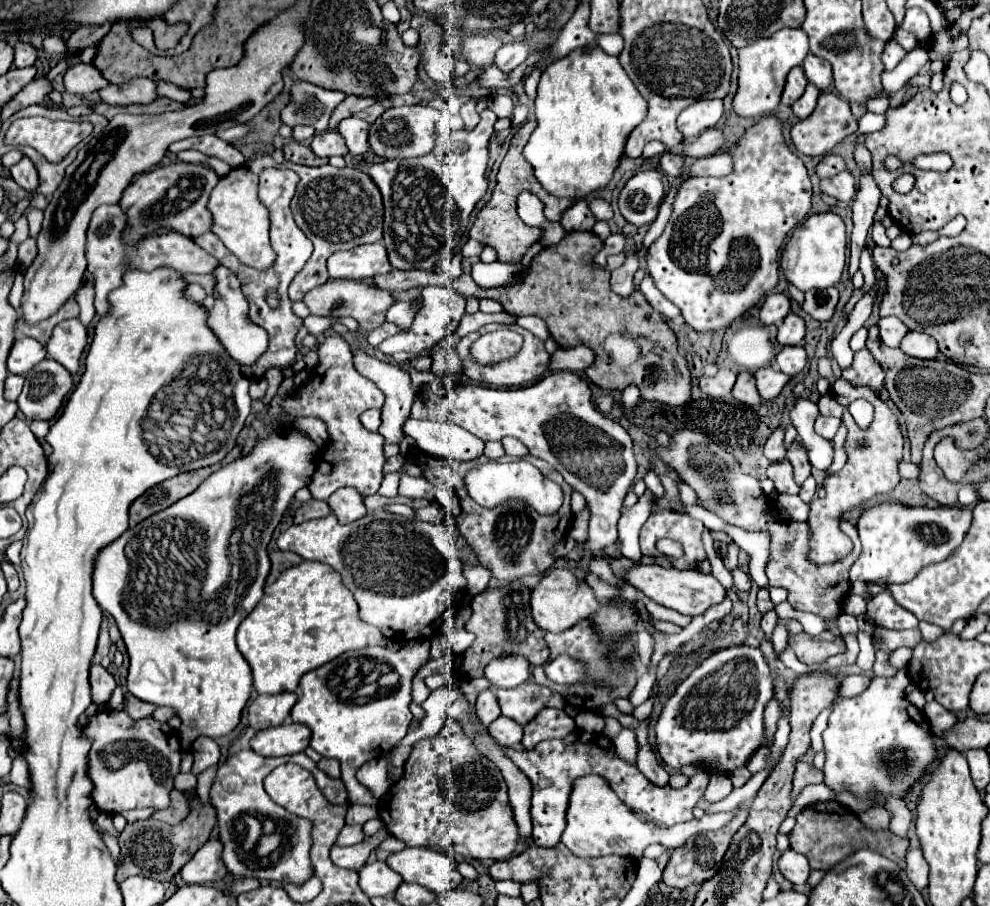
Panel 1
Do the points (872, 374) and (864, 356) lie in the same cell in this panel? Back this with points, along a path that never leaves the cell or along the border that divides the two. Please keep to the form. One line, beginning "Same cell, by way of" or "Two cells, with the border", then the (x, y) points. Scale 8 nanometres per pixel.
Same cell, by way of (868, 365)

